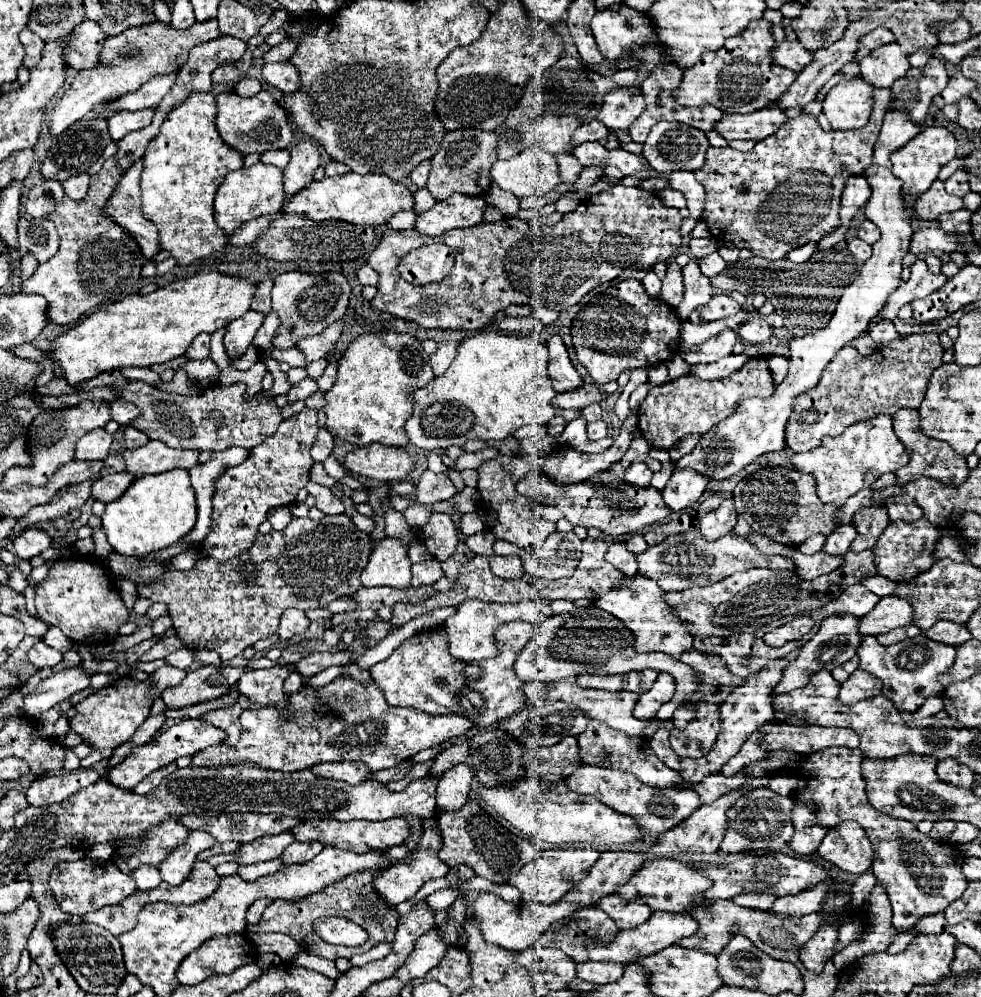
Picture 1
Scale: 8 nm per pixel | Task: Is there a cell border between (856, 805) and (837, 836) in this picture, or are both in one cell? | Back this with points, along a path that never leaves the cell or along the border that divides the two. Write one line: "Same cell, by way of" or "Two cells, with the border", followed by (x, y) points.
Two cells, with the border (828, 828), (839, 825), (842, 821), (857, 821), (872, 844), (873, 861)

